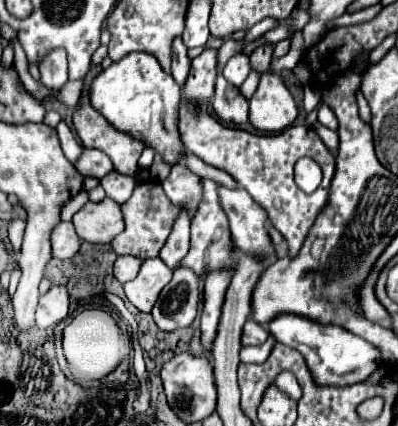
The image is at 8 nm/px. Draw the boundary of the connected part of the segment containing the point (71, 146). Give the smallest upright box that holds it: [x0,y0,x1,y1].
[56,123,82,163]

